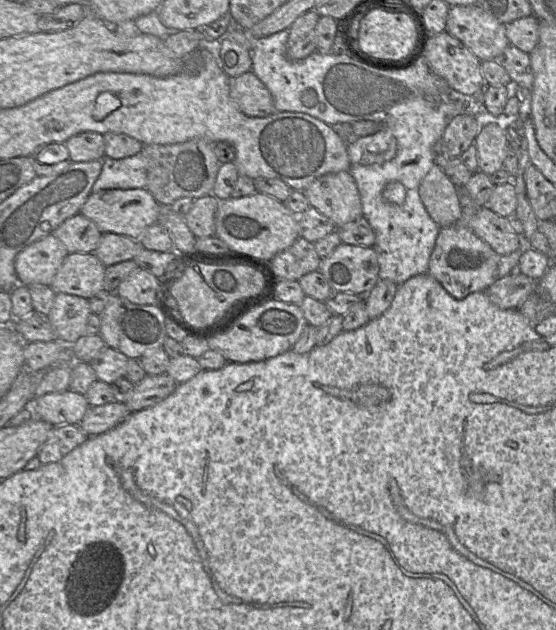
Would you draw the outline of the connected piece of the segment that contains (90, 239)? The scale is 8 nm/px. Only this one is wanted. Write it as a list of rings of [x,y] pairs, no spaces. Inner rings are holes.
[[[81,213],[67,218],[51,234],[63,243],[68,253],[94,253],[102,236],[97,225]]]

